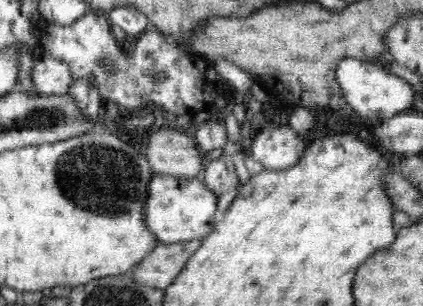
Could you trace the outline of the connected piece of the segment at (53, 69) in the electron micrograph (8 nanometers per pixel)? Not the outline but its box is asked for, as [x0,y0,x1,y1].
[33,54,74,96]

